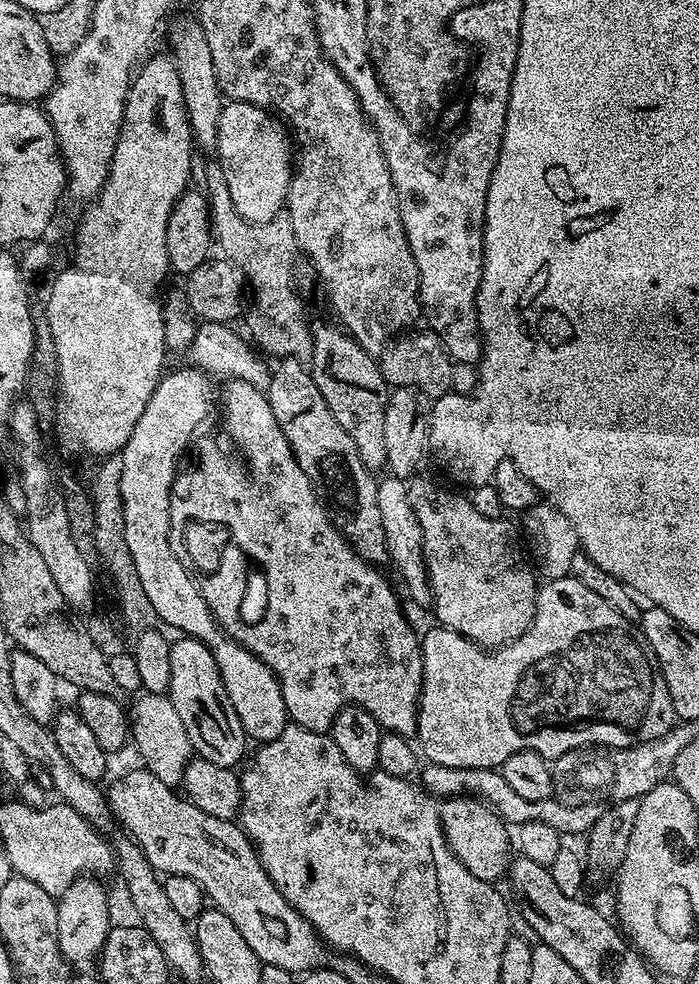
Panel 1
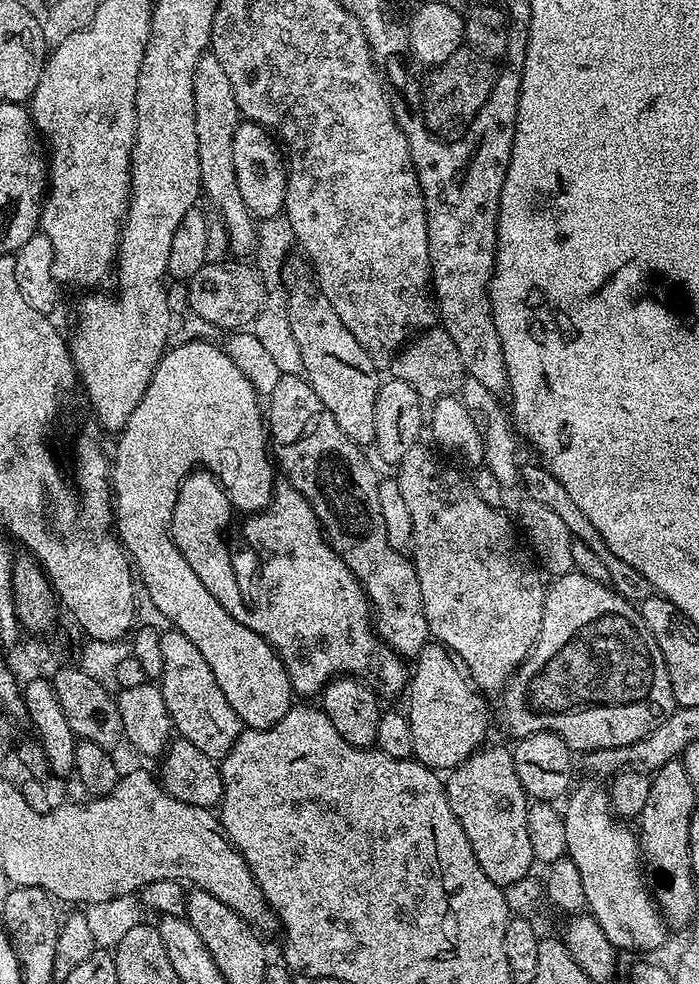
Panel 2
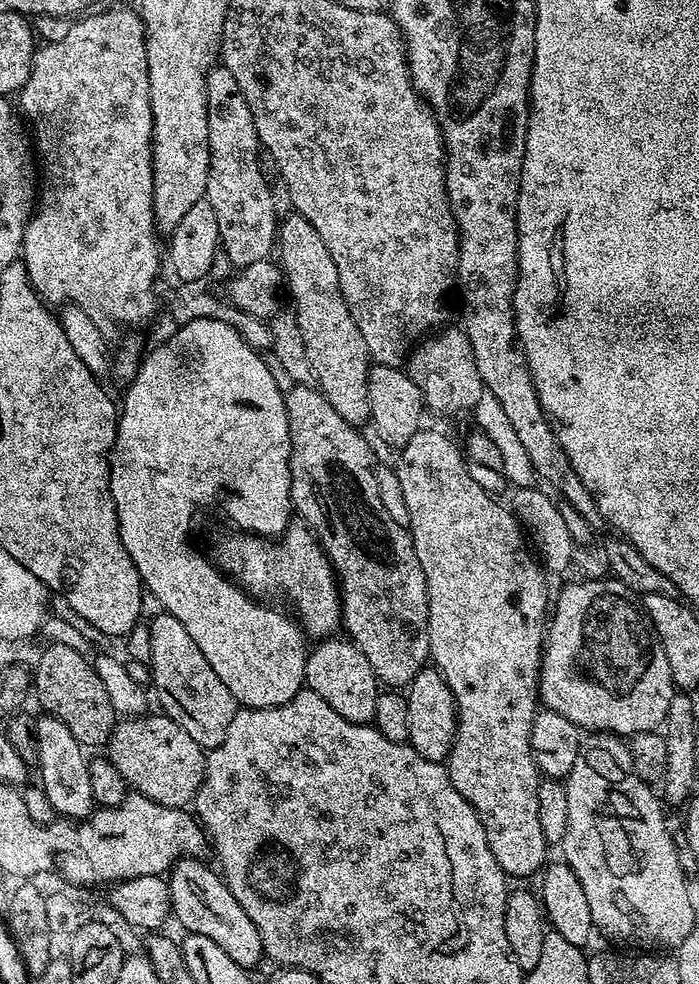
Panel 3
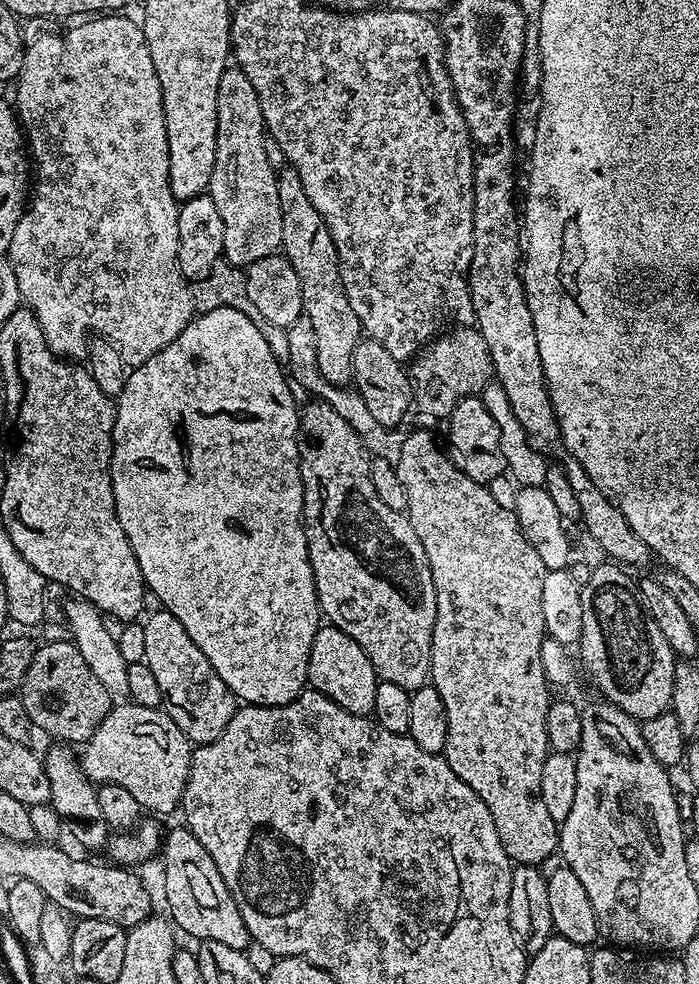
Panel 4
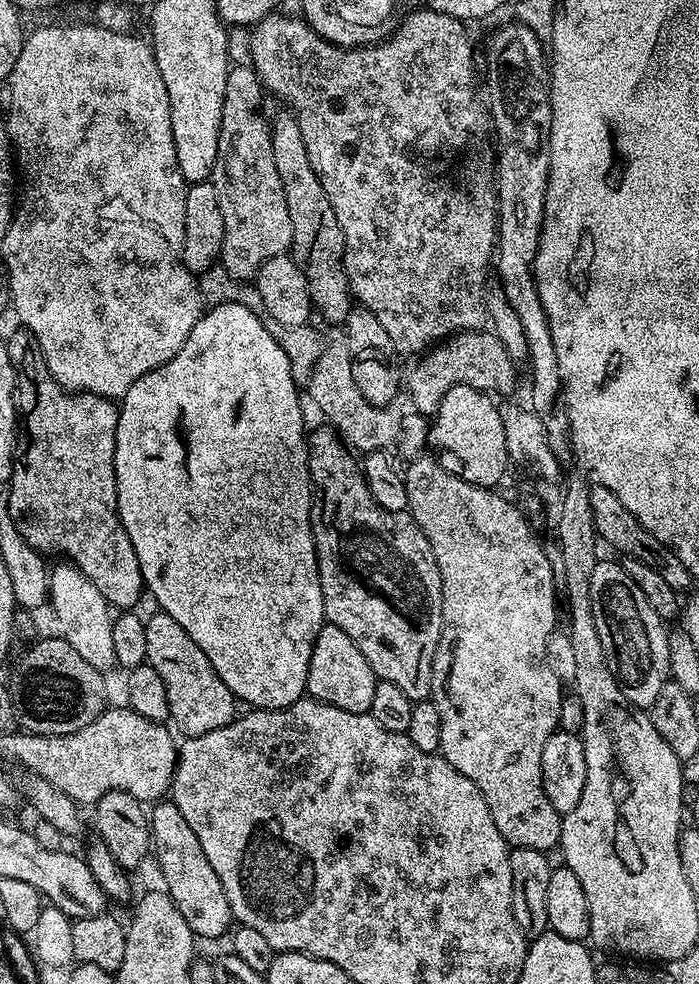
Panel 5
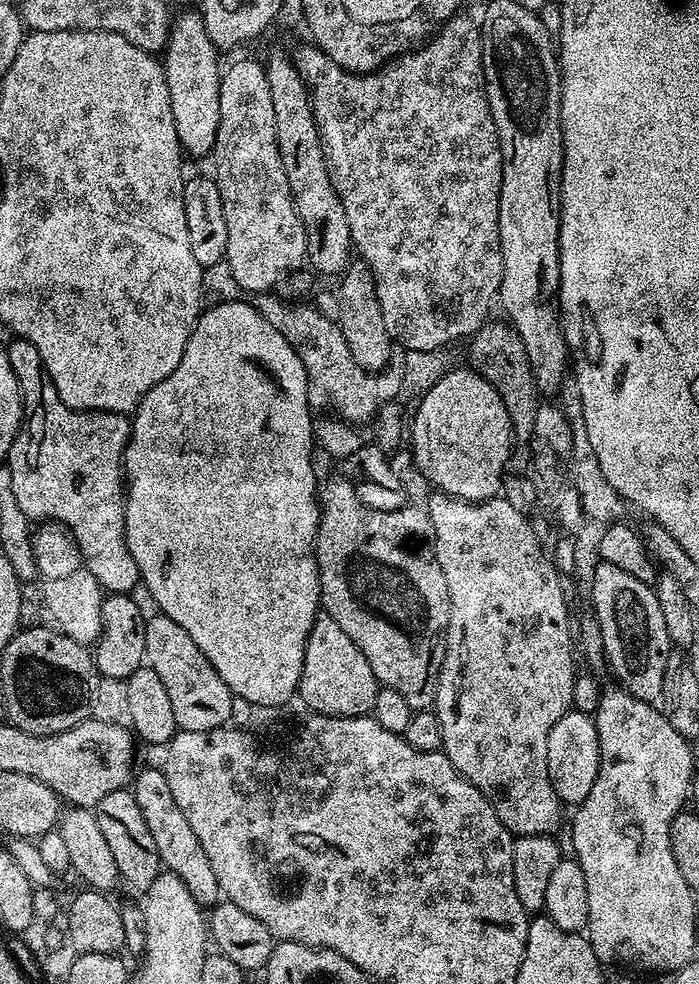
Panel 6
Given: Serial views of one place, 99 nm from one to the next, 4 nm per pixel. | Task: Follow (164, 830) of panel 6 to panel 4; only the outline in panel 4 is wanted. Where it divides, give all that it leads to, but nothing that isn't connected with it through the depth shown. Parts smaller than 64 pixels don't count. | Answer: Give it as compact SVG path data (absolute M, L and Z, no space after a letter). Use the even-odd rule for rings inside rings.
M187 826L179 827L169 832L167 829L162 840L164 900L168 903L171 923L181 933L193 936L193 941L222 942L222 946L230 946L230 950L244 952L253 939L246 930L246 922L242 922L242 914L238 914L238 906L226 882L222 882L222 874L218 874L218 866L214 866L214 858L206 854L206 846L194 838Z

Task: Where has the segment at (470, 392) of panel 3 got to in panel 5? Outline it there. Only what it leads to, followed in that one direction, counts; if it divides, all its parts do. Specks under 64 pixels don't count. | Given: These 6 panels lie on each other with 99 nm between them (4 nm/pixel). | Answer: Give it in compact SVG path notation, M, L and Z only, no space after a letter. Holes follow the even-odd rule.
M490 330L457 332L455 336L447 337L427 349L417 360L420 361L406 372L406 396L408 392L413 406L425 418L435 416L446 390L456 384L474 386L479 392L497 397L508 396L516 388L517 361L506 354L506 346L502 346L502 342L498 342Z

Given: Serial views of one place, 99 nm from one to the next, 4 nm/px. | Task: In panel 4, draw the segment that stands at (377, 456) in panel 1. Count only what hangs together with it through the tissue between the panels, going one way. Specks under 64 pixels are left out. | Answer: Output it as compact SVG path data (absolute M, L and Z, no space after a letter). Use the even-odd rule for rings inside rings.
M290 166L279 169L276 185L278 186L278 202L282 206L282 252L288 257L290 266L294 266L294 274L298 274L302 286L302 306L304 307L303 319L310 322L314 330L314 347L318 350L318 370L326 382L337 386L352 384L352 355L356 344L362 338L362 329L354 310L350 310L350 302L346 298L346 290L342 286L340 273L340 259L334 246L334 238L330 238L330 230L318 210L306 198L302 190L302 182L298 174Z

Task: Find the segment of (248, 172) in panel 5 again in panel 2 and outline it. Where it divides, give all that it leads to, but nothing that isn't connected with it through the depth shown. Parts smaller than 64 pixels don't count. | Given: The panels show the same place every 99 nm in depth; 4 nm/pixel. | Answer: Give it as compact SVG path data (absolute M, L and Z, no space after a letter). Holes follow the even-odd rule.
M201 56L194 70L194 131L198 134L200 186L207 203L221 214L229 234L231 251L251 253L256 246L258 224L239 193L233 157L235 130L241 121L238 102L234 102L234 90L230 87L230 78L226 78L226 70L222 70L216 56Z

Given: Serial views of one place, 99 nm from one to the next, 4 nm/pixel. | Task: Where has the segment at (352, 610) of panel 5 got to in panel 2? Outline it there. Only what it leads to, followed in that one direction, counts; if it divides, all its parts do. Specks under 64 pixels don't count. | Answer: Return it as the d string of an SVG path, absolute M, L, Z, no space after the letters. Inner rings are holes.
M281 374L278 378L274 390L266 397L266 427L270 437L270 452L283 479L298 490L306 502L310 502L328 543L342 558L342 562L350 566L368 595L376 635L385 640L401 658L416 657L430 640L426 614L422 610L422 590L418 586L418 574L411 559L405 553L394 550L394 546L390 546L390 538L386 538L386 521L382 519L382 506L378 503L380 480L371 462L364 457L365 449L339 428L338 422L334 422L334 414L326 410L322 398L314 394L303 375Z

